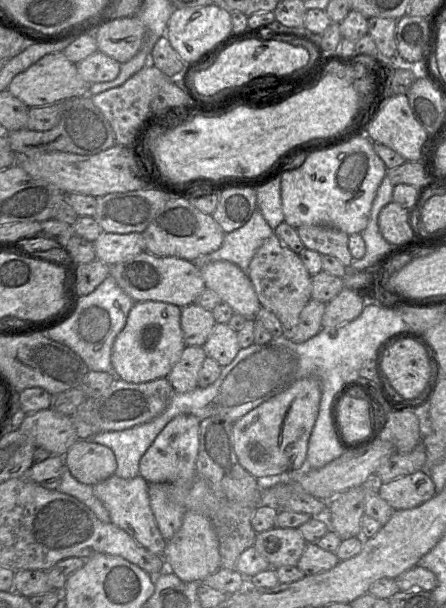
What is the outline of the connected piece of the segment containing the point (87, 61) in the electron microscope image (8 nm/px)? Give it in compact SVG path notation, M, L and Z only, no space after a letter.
M100 51L74 64L82 79L90 84L113 81L118 77L121 69L118 61Z

